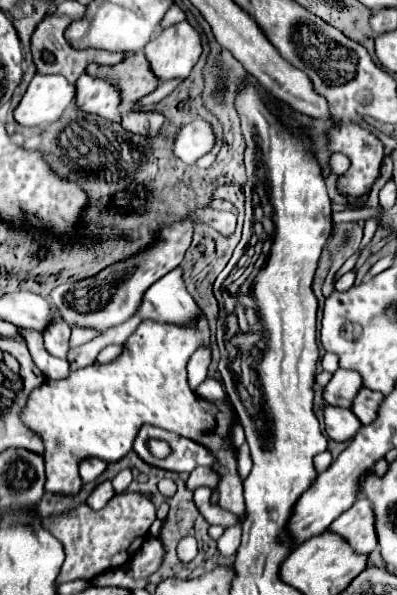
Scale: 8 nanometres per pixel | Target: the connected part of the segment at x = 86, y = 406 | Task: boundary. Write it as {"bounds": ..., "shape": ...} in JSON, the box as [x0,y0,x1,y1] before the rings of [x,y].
{"bounds":[21,312,245,516],"shape":[[[203,312],[187,326],[143,320],[113,362],[92,364],[70,372],[63,380],[47,380],[35,388],[21,410],[21,420],[31,430],[39,432],[45,442],[45,490],[59,494],[79,492],[79,460],[95,456],[117,462],[133,450],[139,428],[151,424],[207,444],[207,448],[219,452],[221,466],[213,468],[221,474],[217,486],[219,506],[241,516],[245,512],[243,486],[235,468],[235,446],[229,438],[229,428],[234,424],[233,405],[228,397],[221,402],[203,400],[187,386],[187,360],[199,348],[207,346],[209,324]]]}

